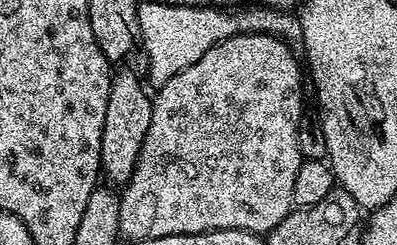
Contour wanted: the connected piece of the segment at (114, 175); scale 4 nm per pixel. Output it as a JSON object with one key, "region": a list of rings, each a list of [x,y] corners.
{"region":[[[116,70],[111,78],[109,102],[102,128],[100,170],[113,185],[124,185],[136,167],[145,133],[152,119],[152,98],[145,93],[138,77],[131,71]]]}

